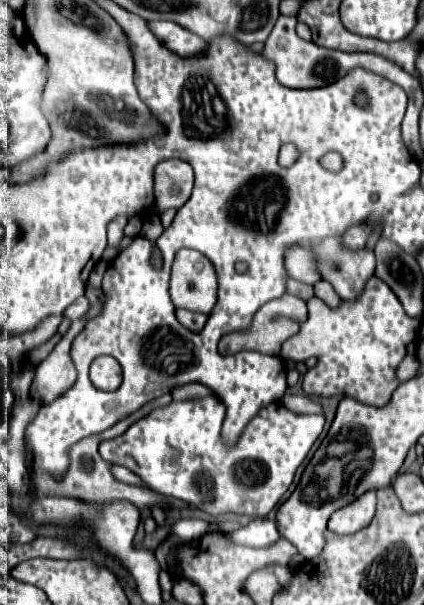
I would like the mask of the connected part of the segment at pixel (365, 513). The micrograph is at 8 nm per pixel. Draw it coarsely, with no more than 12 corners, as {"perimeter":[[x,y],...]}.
{"perimeter":[[376,491],[334,511],[328,529],[352,535],[376,511]]}

